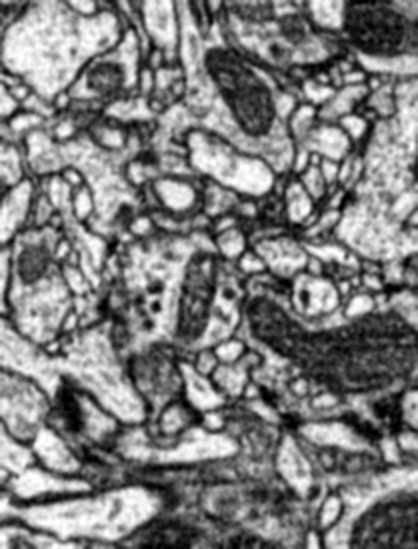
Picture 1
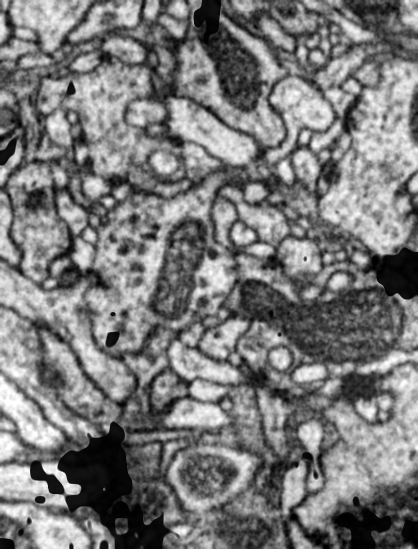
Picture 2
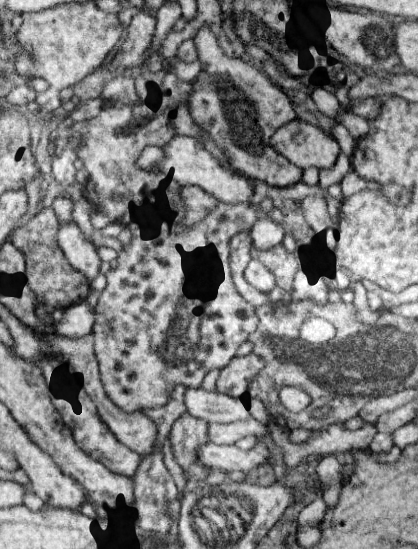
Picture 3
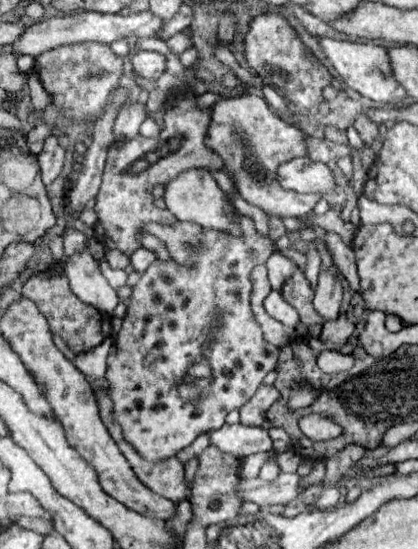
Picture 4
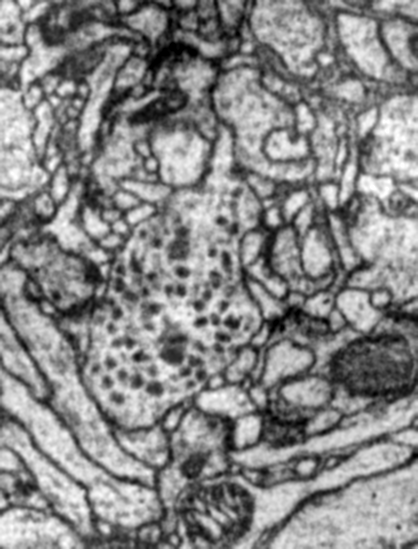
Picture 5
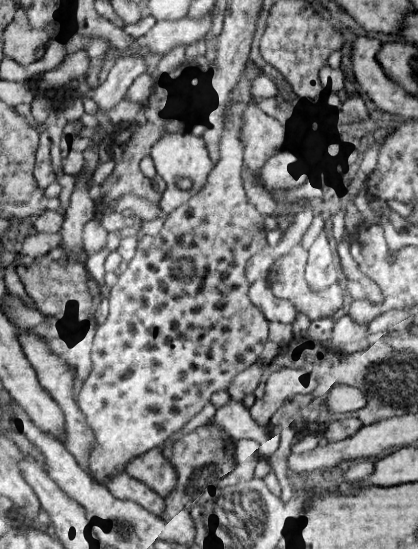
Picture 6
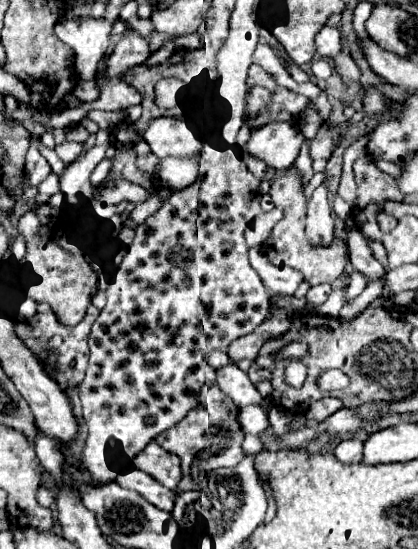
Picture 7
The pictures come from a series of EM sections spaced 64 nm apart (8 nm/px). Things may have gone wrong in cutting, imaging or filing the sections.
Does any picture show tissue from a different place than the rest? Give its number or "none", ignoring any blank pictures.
none

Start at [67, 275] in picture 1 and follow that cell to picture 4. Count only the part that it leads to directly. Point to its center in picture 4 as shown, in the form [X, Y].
[86, 281]

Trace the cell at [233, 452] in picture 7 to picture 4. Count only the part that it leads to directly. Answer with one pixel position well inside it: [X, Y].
[214, 500]

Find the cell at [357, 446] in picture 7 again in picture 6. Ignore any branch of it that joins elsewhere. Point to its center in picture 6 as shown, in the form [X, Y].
[361, 468]

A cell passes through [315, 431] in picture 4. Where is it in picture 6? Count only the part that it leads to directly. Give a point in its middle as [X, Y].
[342, 400]

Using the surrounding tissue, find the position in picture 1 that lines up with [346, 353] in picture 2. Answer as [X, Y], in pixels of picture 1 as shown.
[365, 379]

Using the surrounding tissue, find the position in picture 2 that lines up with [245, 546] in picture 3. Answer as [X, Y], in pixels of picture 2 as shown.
[228, 504]

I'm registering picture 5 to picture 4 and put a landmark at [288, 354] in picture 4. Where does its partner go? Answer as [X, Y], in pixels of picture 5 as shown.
[271, 322]

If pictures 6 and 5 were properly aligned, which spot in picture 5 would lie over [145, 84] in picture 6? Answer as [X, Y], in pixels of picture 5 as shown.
[139, 63]

